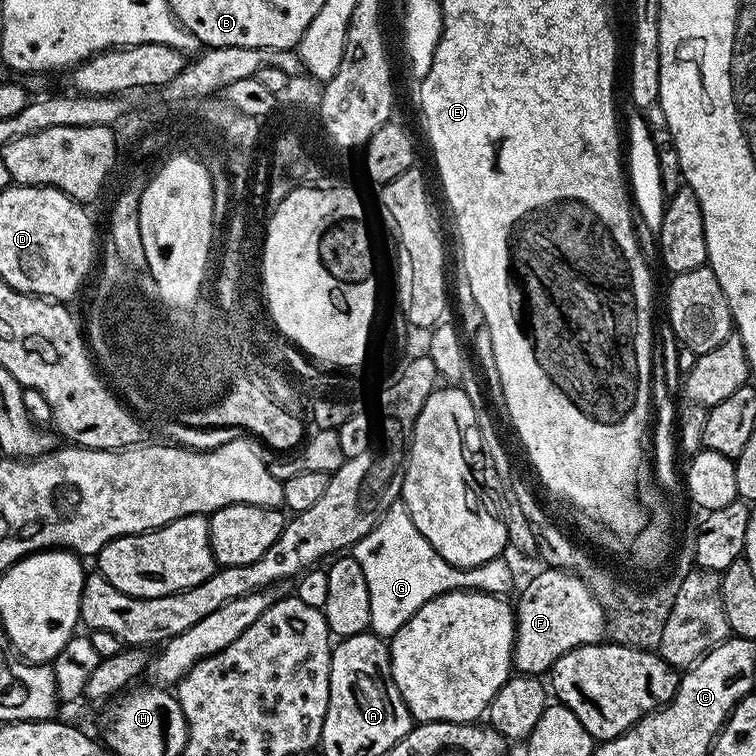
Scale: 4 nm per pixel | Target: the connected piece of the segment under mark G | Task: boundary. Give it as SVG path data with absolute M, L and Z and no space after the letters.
M400 502L392 504L374 530L354 545L354 555L362 574L366 574L366 586L370 586L370 628L381 638L391 638L419 608L442 594L461 590L504 594L512 584L512 568L507 559L497 558L477 568L456 568L446 562L422 538Z

